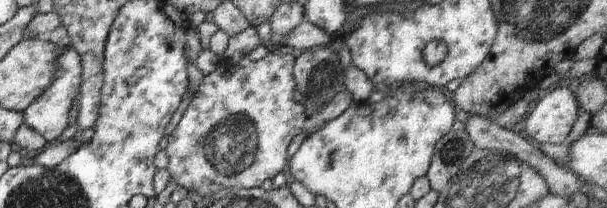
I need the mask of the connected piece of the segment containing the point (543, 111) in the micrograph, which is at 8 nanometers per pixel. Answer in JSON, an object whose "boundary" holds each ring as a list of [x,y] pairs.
{"boundary":[[[566,87],[545,94],[525,116],[524,135],[539,144],[568,142],[569,132],[578,118],[579,105],[574,92]]]}

